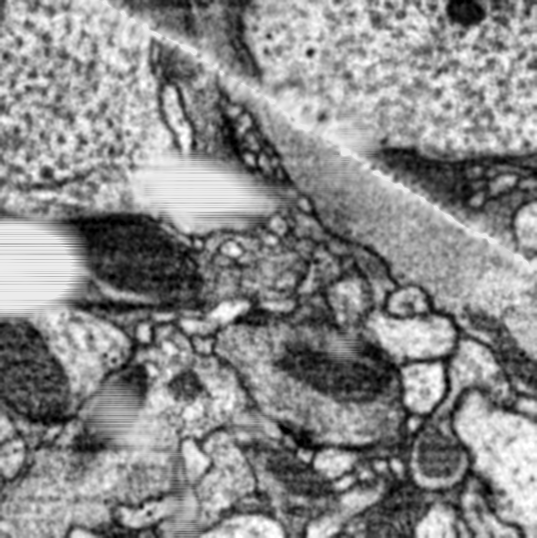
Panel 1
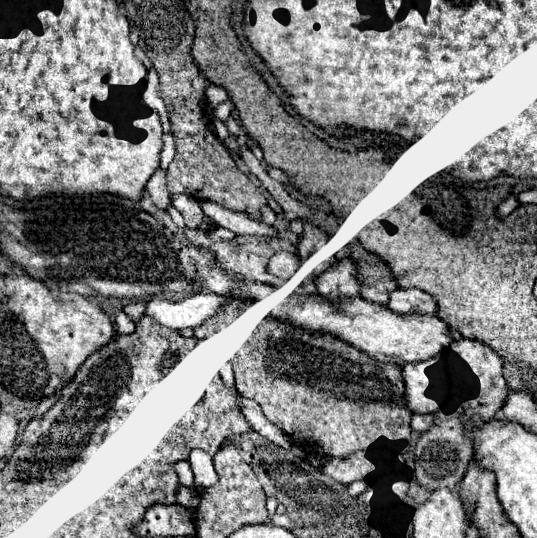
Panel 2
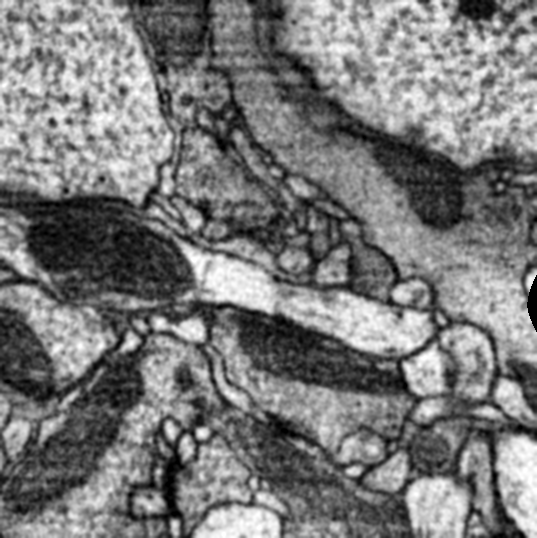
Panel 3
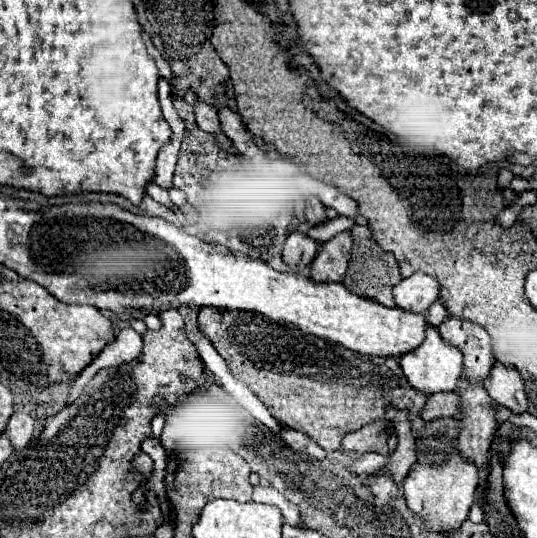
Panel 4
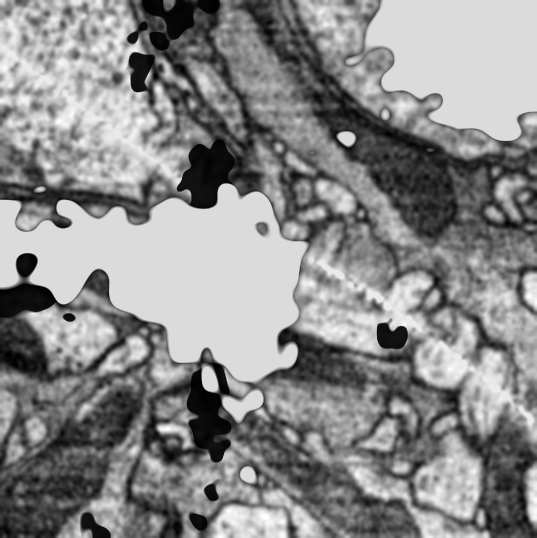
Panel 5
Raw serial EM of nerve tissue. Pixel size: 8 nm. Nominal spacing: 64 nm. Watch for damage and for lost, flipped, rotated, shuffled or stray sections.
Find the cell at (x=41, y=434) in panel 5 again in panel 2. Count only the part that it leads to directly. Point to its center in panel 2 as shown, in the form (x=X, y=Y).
(x=0, y=436)

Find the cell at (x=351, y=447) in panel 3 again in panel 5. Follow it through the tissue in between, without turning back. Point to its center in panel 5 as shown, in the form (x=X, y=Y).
(x=381, y=442)

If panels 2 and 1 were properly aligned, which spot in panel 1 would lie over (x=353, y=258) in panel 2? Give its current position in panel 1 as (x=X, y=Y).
(x=357, y=258)

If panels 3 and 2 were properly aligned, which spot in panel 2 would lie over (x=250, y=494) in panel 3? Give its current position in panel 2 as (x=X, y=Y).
(x=266, y=512)

